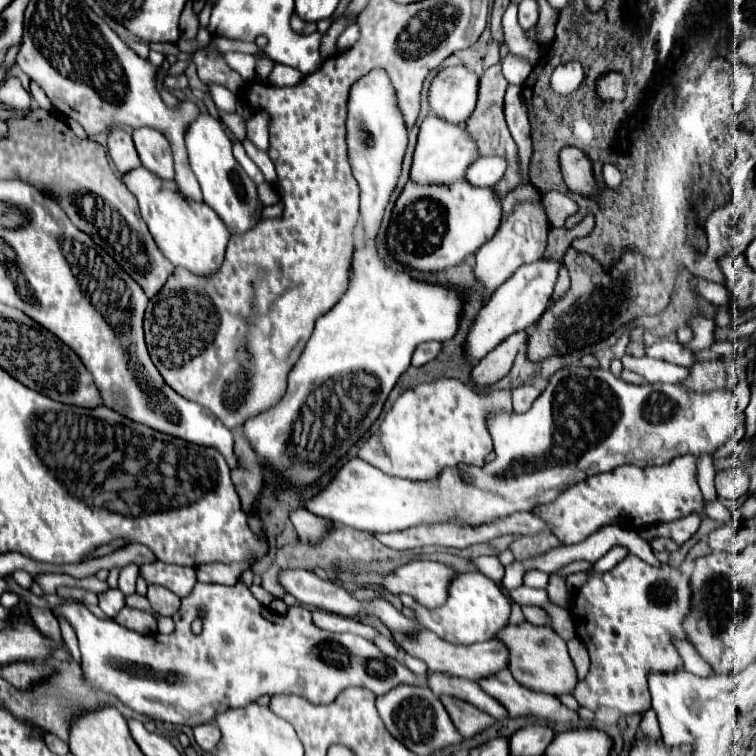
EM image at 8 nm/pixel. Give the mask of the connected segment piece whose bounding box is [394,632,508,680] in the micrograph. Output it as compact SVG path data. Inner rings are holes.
M422 632L418 636L404 636L404 634L394 634L396 642L412 656L424 660L432 672L448 672L452 676L468 678L468 680L482 680L486 676L498 674L500 670L508 668L508 648L496 638L472 646L456 646L450 642L444 642L432 632Z

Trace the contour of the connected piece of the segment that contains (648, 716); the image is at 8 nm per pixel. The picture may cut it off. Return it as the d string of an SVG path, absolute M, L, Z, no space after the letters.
M650 708L642 714L642 722L640 722L640 728L642 732L648 736L648 738L658 738L660 736L660 728L658 728L658 718L656 718L656 712Z

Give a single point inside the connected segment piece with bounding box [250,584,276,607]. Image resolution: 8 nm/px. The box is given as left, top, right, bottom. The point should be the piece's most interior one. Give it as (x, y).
(264, 597)

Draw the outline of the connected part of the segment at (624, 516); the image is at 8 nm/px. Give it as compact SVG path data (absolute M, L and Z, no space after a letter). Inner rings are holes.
M684 454L662 466L618 466L616 470L594 474L564 490L554 502L538 506L538 510L562 544L582 542L608 522L616 522L626 530L640 530L650 524L680 520L694 510L702 510L702 494L696 482L696 456Z

